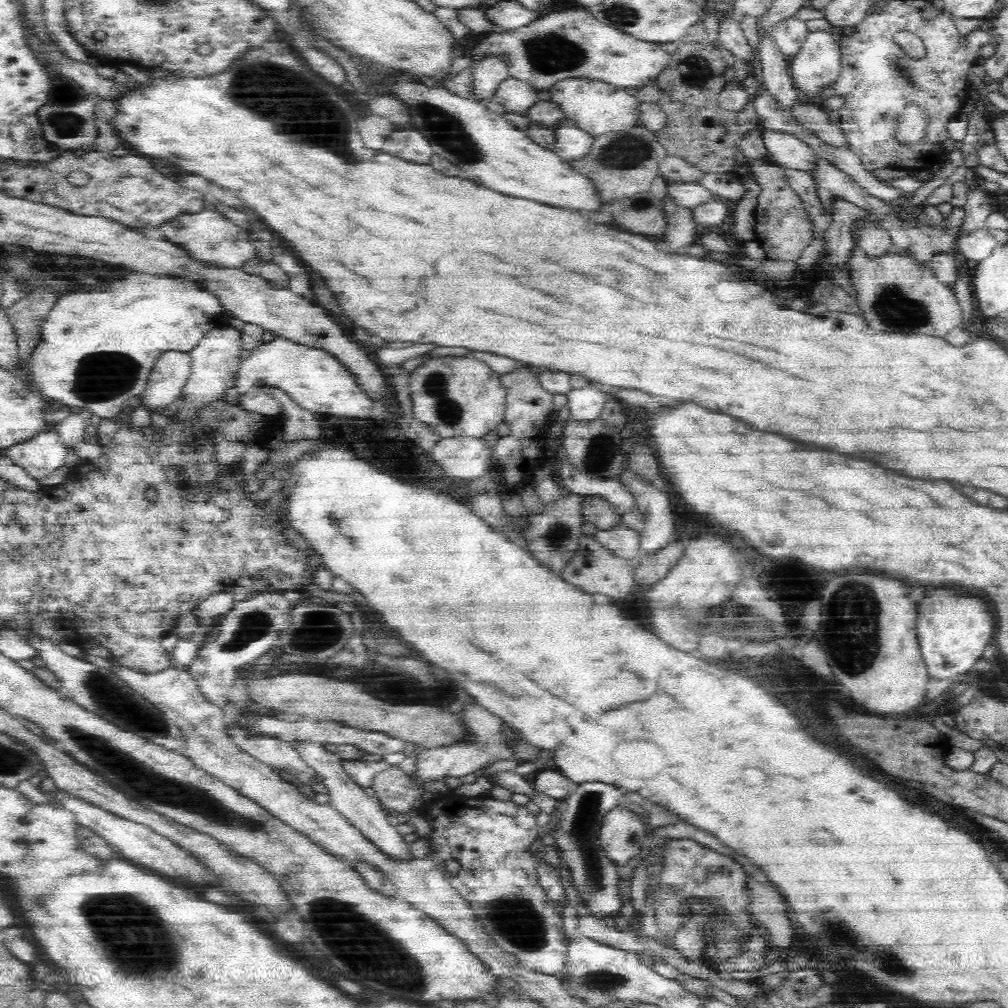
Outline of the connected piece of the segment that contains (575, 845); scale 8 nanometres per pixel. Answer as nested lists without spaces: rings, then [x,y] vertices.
[[[600,780],[579,784],[563,803],[565,814],[556,827],[555,848],[559,853],[561,865],[564,865],[570,877],[570,887],[579,902],[579,908],[597,922],[604,922],[620,914],[620,908],[625,905],[624,896],[620,893],[620,865],[601,846],[599,836],[606,814],[623,800],[622,790],[618,785]]]

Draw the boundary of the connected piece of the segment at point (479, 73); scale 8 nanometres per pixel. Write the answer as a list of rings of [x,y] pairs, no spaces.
[[[486,58],[474,68],[472,74],[472,98],[476,100],[493,99],[502,81],[510,77],[505,65],[497,58]]]

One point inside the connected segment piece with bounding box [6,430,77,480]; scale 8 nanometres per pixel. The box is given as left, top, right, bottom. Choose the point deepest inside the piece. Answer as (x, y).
(39, 457)

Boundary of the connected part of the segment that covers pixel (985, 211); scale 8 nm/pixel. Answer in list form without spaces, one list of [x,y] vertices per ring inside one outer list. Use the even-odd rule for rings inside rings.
[[[974,177],[968,183],[966,190],[965,219],[960,227],[962,231],[969,231],[978,227],[985,226],[987,216],[992,212],[993,194],[986,190],[982,184],[982,177]]]

